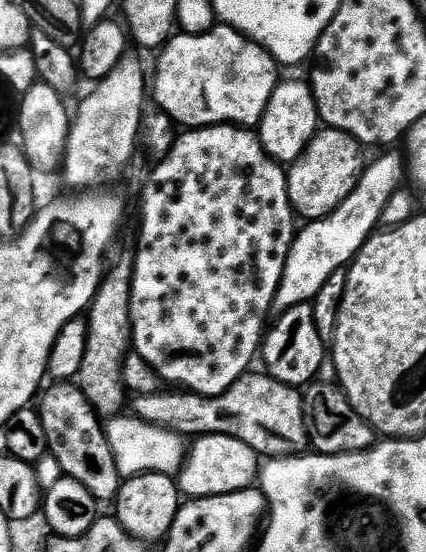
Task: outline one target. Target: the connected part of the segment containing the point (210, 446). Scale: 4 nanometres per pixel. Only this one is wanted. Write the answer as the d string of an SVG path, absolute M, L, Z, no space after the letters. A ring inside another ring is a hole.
M203 434L188 452L181 472L176 481L179 491L187 499L224 496L232 492L251 489L260 478L260 456L241 440L223 434Z

